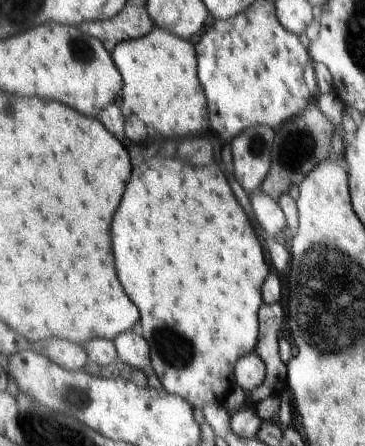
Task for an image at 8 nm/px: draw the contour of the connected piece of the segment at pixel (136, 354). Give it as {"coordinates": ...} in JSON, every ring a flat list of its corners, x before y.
{"coordinates":[[138,328,124,331,114,341,118,348,119,359,125,361,131,367,141,369,147,374,148,385,155,389,161,389,159,378,155,375,150,362,150,349]]}

